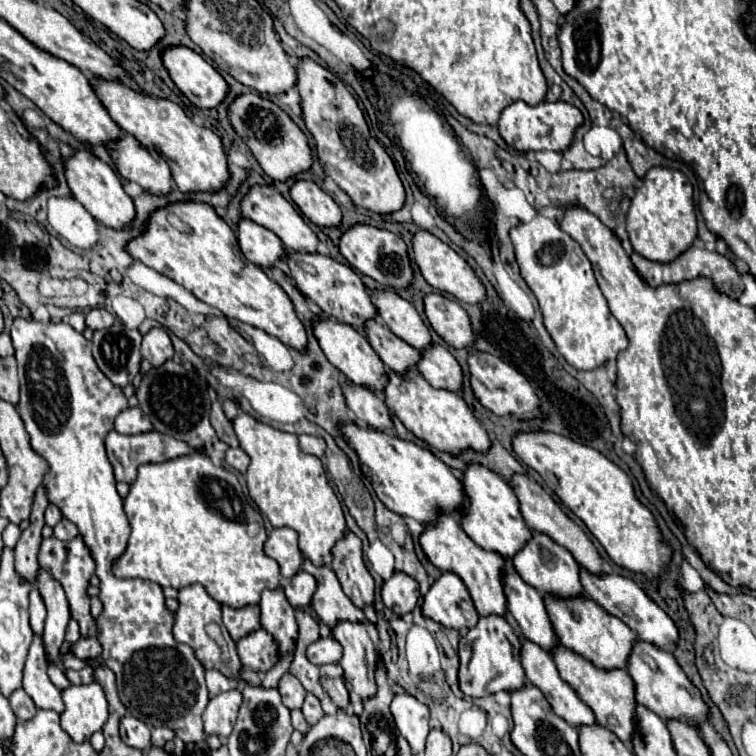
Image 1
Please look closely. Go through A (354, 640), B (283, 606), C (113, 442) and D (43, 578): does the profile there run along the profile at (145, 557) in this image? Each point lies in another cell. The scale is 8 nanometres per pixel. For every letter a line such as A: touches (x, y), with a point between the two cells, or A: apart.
A: apart
B: touches (269, 589)
C: touches (159, 462)
D: apart

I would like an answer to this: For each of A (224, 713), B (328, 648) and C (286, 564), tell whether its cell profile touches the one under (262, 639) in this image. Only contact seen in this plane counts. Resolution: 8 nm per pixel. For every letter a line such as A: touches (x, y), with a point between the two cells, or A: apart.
A: apart
B: apart
C: apart

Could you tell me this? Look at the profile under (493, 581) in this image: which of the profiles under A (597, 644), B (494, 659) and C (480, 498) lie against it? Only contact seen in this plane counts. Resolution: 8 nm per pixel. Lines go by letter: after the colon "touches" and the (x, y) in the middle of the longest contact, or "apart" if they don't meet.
A: apart
B: touches (495, 614)
C: touches (473, 540)

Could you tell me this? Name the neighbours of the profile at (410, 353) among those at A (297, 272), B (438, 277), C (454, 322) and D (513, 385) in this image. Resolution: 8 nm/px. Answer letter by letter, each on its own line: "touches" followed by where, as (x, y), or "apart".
A: touches (366, 321)
B: apart
C: apart
D: apart

